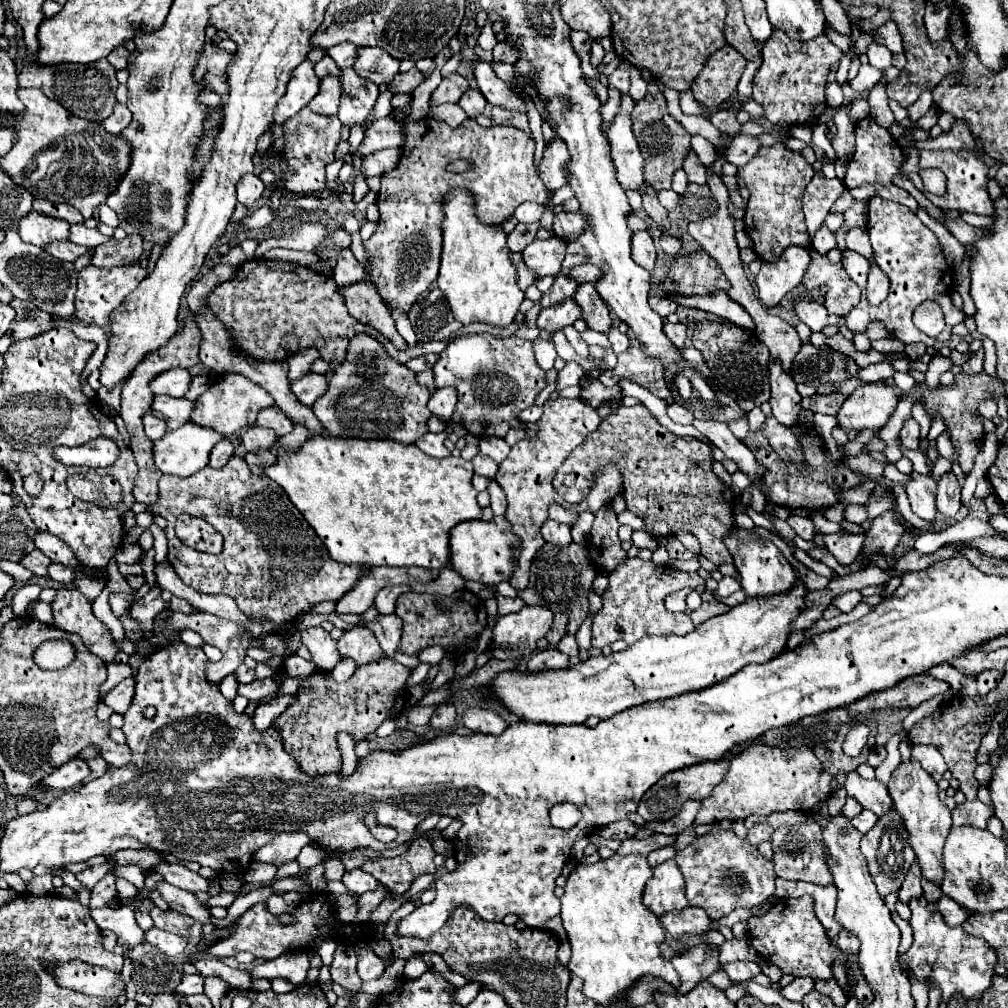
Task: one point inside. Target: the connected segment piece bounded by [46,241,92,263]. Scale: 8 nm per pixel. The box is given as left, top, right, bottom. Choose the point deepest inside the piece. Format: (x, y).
(67, 251)

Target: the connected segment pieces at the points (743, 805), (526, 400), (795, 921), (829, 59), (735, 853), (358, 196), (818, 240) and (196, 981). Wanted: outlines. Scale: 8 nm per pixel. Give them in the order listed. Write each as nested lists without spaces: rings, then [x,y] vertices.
[[[752,745],[736,755],[730,763],[730,771],[724,781],[714,787],[708,799],[702,799],[702,807],[694,819],[694,825],[708,825],[712,821],[748,817],[748,815],[772,815],[778,811],[810,811],[818,801],[828,799],[832,775],[828,775],[810,747],[764,747]]]
[[[476,333],[476,335],[460,335],[448,341],[446,349],[438,355],[434,365],[434,387],[454,387],[458,391],[458,405],[456,411],[462,415],[462,423],[468,433],[478,437],[504,437],[510,427],[520,427],[518,413],[530,407],[536,395],[546,387],[544,371],[538,367],[532,341],[520,337],[492,337],[490,333]]]
[[[804,895],[798,899],[780,899],[764,917],[748,919],[748,937],[756,951],[780,967],[782,973],[790,973],[794,977],[810,977],[810,979],[832,979],[832,965],[840,955],[838,945],[828,937],[824,925],[814,915],[812,897]]]
[[[784,31],[772,33],[772,39],[762,47],[762,65],[752,81],[754,101],[762,105],[766,119],[788,125],[814,125],[826,111],[826,77],[838,65],[842,51],[828,39],[792,41]]]
[[[712,823],[708,833],[696,835],[688,847],[678,851],[676,863],[686,881],[686,897],[690,905],[706,909],[710,919],[720,919],[738,907],[752,909],[754,905],[768,901],[776,891],[772,861],[764,859],[748,839],[736,837],[732,829],[722,829],[720,823]]]
[[[358,173],[356,175],[356,179],[354,179],[354,191],[352,191],[352,201],[354,203],[358,203],[358,201],[362,201],[364,197],[366,197],[366,193],[368,193],[368,185],[364,183],[364,177]]]
[[[820,229],[816,235],[814,235],[814,251],[820,253],[820,255],[826,255],[830,249],[836,247],[836,241],[834,241],[834,235],[828,231],[828,229]]]
[[[184,975],[180,985],[176,987],[176,993],[182,995],[192,995],[192,993],[202,993],[204,991],[204,979],[200,975]]]

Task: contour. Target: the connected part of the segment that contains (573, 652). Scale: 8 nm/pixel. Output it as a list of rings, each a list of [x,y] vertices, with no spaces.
[[[566,635],[566,637],[562,637],[562,639],[560,639],[558,649],[560,649],[562,653],[570,655],[570,657],[578,657],[578,655],[580,655],[580,647],[578,647],[576,639],[574,639],[574,637],[570,637],[570,635]]]

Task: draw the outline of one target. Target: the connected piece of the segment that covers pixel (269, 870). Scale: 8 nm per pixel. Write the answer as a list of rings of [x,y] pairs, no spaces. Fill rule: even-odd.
[[[256,861],[250,865],[243,879],[247,883],[268,883],[275,878],[278,868],[274,864]]]

